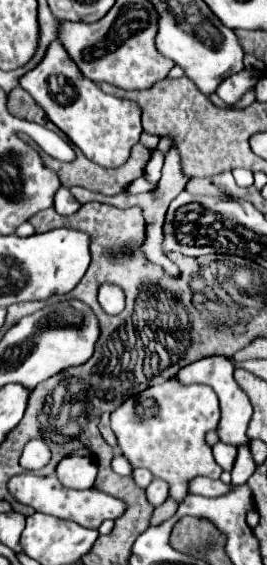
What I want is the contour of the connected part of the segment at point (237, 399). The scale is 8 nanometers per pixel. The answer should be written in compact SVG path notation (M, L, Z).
M209 356L209 358L201 358L201 360L181 368L177 372L177 380L181 384L207 384L215 390L215 394L221 400L221 420L219 420L219 426L217 426L217 436L225 444L241 446L241 444L249 442L245 432L247 432L249 420L251 420L251 404L249 404L247 394L237 386L237 382L233 378L233 370L235 370L235 362L231 358Z

